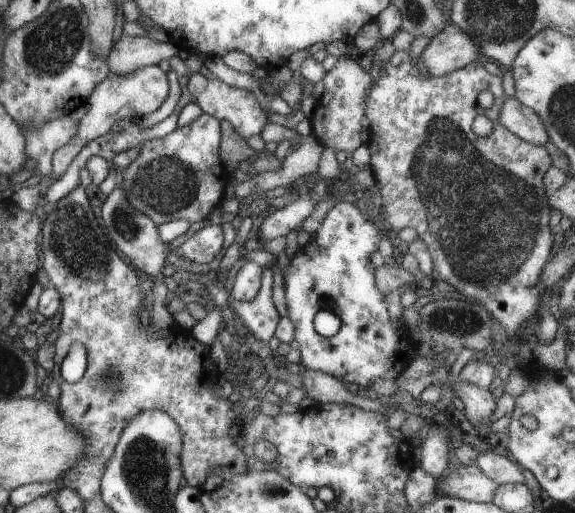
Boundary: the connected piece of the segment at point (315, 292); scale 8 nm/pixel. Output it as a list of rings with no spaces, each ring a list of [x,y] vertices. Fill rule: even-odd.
[[[340,201],[328,210],[317,232],[310,237],[304,247],[298,248],[284,266],[284,272],[280,274],[283,278],[286,314],[293,322],[293,338],[298,342],[301,354],[299,363],[303,368],[320,371],[341,381],[354,382],[357,386],[366,388],[377,380],[394,381],[404,367],[416,357],[413,340],[407,335],[407,331],[414,329],[419,323],[419,312],[414,311],[412,306],[402,308],[402,325],[394,326],[388,317],[384,302],[386,295],[376,288],[375,268],[368,257],[371,252],[377,250],[379,236],[380,232],[372,224],[372,219],[364,218],[352,203]],[[322,308],[332,311],[340,319],[340,328],[334,336],[323,337],[314,330],[314,315]]]

